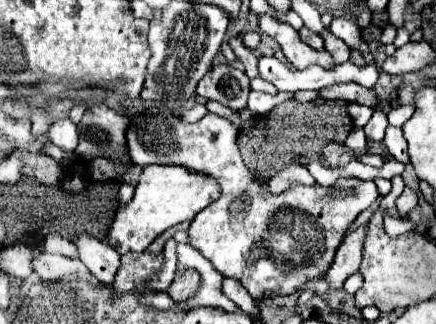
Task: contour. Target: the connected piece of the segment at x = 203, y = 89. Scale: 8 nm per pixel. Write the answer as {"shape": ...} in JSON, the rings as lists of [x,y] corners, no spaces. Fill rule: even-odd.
{"shape":[[[233,65],[213,67],[213,71],[209,71],[205,79],[201,79],[197,85],[197,95],[219,101],[233,111],[241,111],[247,107],[249,91],[251,85],[247,73]]]}

